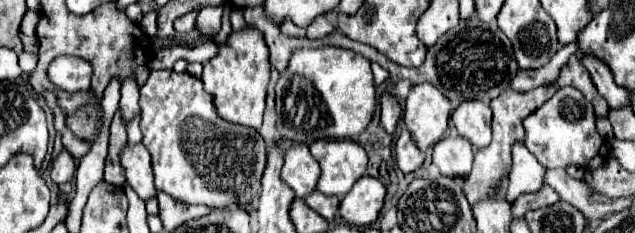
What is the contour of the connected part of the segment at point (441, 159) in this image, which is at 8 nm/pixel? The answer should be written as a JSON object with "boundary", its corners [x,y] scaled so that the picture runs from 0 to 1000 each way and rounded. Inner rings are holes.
{"boundary":[[[709,575],[683,618],[680,678],[683,678],[680,695],[690,712],[693,747],[734,764],[743,721],[746,644],[734,592],[724,592],[721,575]]]}

